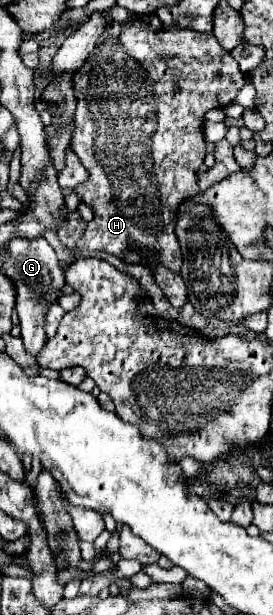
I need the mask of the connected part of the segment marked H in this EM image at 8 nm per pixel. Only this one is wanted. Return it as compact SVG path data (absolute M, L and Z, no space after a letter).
M124 22L104 28L86 64L74 72L78 104L70 146L90 172L90 178L76 192L94 210L94 220L88 222L78 242L80 250L102 250L116 258L124 258L124 252L132 250L144 256L144 266L164 266L180 272L182 254L174 226L180 202L198 192L196 176L206 156L202 118L210 108L230 104L244 82L238 62L222 50L212 34L192 30L154 32L148 22Z

